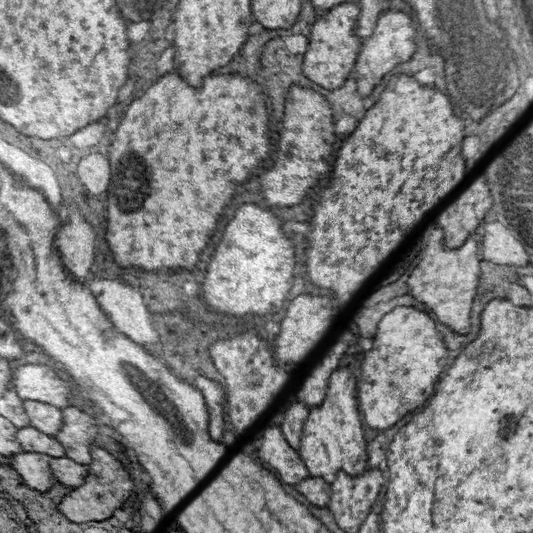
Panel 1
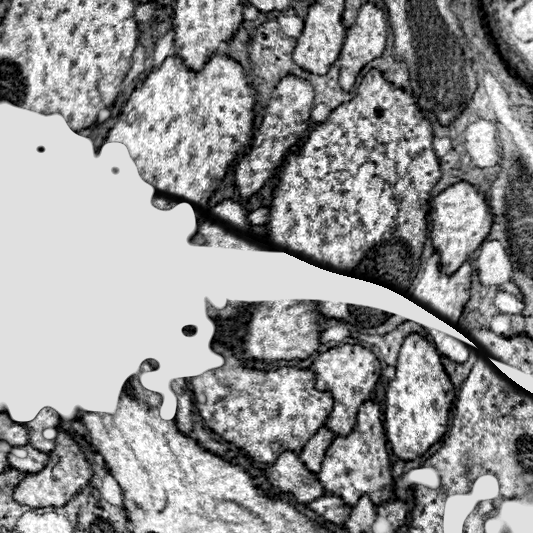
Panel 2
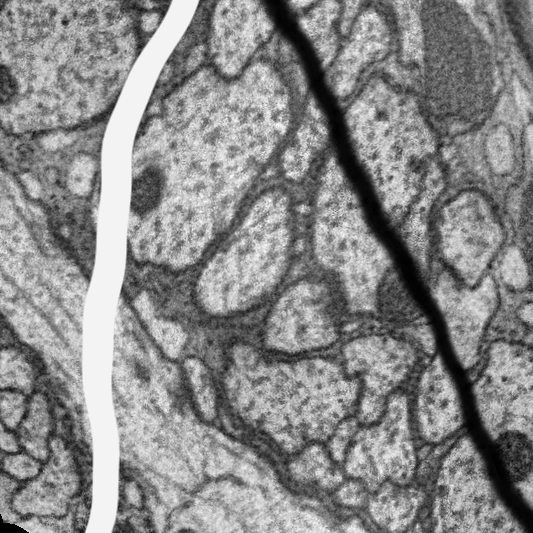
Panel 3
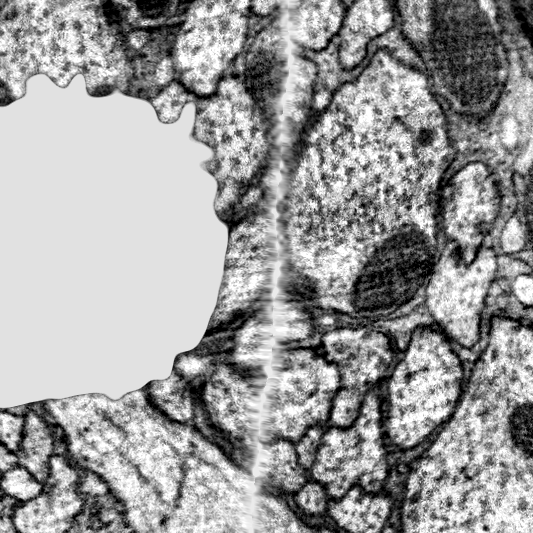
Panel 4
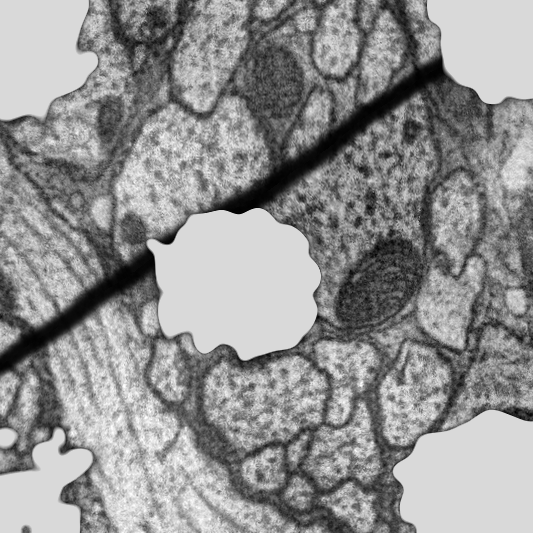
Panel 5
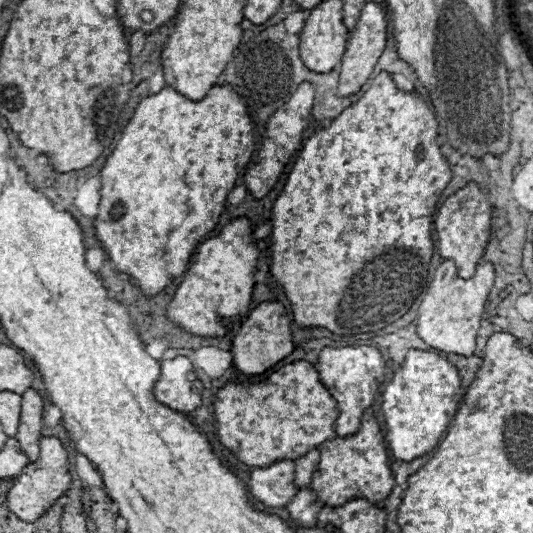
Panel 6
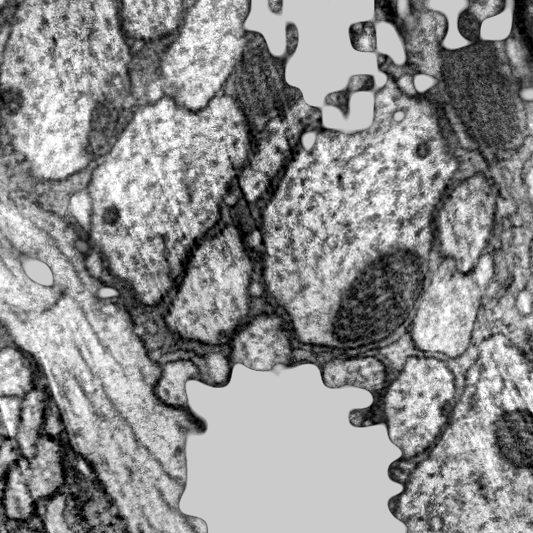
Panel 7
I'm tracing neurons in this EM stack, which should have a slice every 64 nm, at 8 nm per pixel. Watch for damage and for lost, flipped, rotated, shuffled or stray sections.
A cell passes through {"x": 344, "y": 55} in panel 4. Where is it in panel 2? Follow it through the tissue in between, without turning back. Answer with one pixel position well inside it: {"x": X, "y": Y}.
{"x": 368, "y": 40}

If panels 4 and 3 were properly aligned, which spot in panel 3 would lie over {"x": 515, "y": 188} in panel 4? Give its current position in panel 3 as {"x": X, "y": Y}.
{"x": 514, "y": 219}

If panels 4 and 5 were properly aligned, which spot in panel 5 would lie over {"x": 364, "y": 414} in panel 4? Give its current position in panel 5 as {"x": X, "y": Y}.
{"x": 355, "y": 413}

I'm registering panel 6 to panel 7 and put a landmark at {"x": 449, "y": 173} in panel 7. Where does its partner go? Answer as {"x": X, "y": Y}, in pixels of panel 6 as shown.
{"x": 442, "y": 183}

